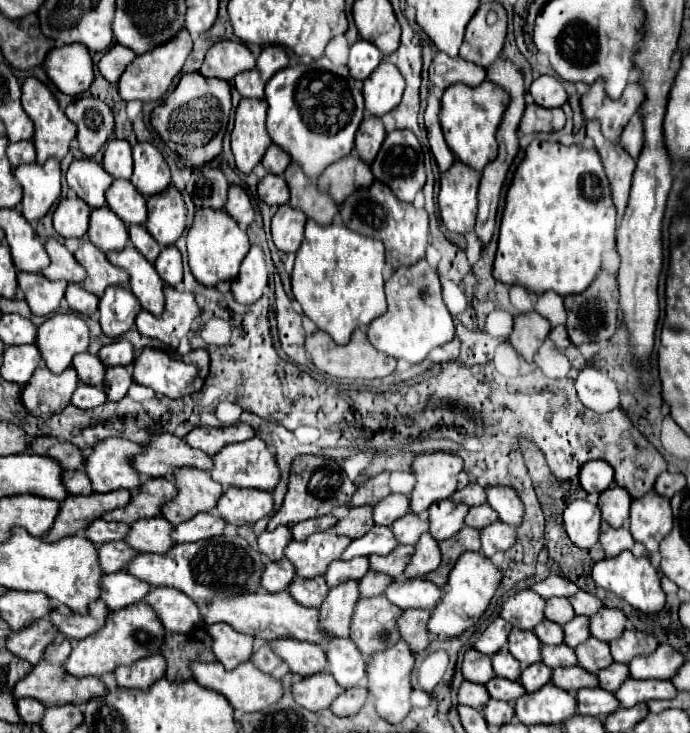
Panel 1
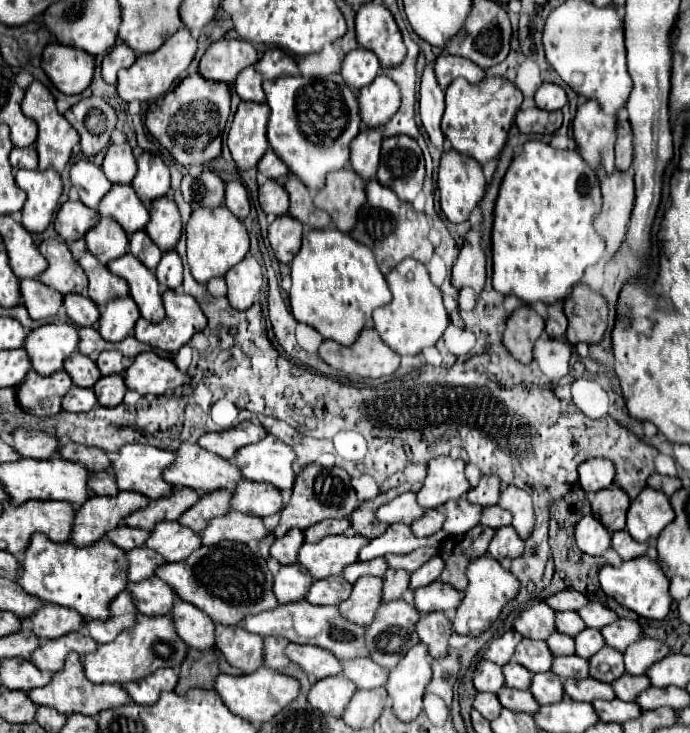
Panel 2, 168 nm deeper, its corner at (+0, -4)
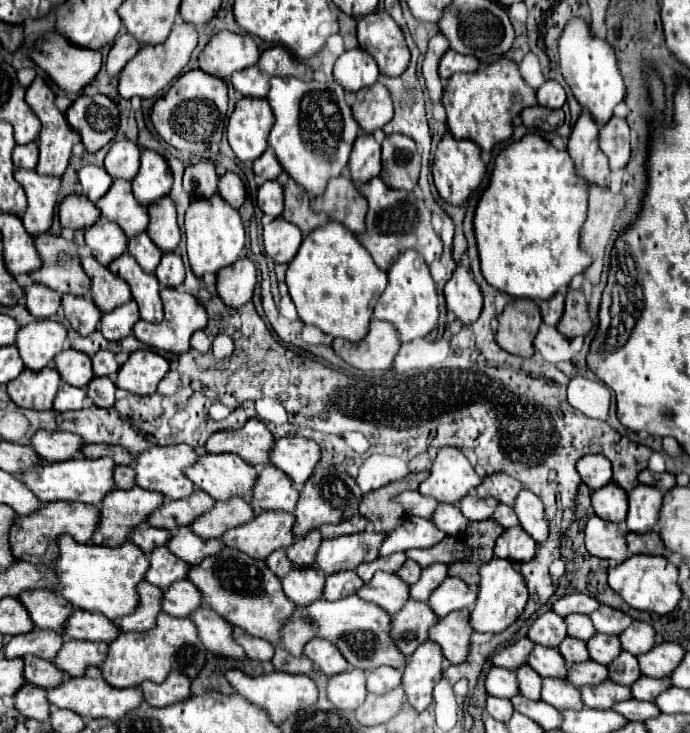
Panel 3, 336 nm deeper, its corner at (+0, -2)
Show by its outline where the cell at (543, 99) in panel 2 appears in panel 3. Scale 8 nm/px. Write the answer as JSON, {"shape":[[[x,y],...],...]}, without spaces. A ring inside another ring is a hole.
{"shape":[[[544,82],[538,90],[536,90],[536,98],[538,104],[544,108],[562,108],[566,102],[566,92],[558,82]]]}

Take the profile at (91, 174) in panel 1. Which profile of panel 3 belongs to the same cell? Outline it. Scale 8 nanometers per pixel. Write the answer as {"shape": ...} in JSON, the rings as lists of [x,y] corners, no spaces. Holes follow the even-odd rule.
{"shape":[[[92,164],[80,168],[78,178],[80,178],[80,184],[82,184],[82,194],[90,202],[98,202],[108,192],[108,188],[112,184],[112,178],[108,176],[108,172],[104,168],[92,166]]]}

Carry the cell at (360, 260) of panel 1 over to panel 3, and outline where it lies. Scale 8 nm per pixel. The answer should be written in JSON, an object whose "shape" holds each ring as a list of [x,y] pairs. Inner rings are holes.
{"shape":[[[328,222],[310,232],[288,266],[286,284],[304,324],[320,328],[324,334],[360,342],[368,334],[368,324],[376,300],[386,290],[386,272],[374,266],[370,254],[356,236],[338,222]]]}

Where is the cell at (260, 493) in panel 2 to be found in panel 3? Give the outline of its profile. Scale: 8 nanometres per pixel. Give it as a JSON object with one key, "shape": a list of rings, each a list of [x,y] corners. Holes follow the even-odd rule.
{"shape":[[[264,466],[252,488],[250,506],[254,510],[260,508],[260,510],[292,512],[296,500],[298,500],[298,490],[294,490],[286,474],[274,470],[274,466]]]}

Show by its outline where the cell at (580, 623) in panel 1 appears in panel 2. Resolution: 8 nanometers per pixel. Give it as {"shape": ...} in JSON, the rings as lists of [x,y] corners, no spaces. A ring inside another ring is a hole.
{"shape":[[[594,628],[582,630],[574,640],[576,640],[576,654],[586,660],[594,656],[594,652],[598,652],[602,646],[606,646],[600,630],[594,630]]]}

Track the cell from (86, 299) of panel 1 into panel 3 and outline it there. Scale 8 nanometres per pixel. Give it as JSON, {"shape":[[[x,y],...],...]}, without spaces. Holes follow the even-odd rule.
{"shape":[[[66,294],[62,296],[62,306],[72,328],[82,336],[88,336],[90,332],[94,332],[102,318],[100,310],[94,306],[94,302],[88,296]]]}

